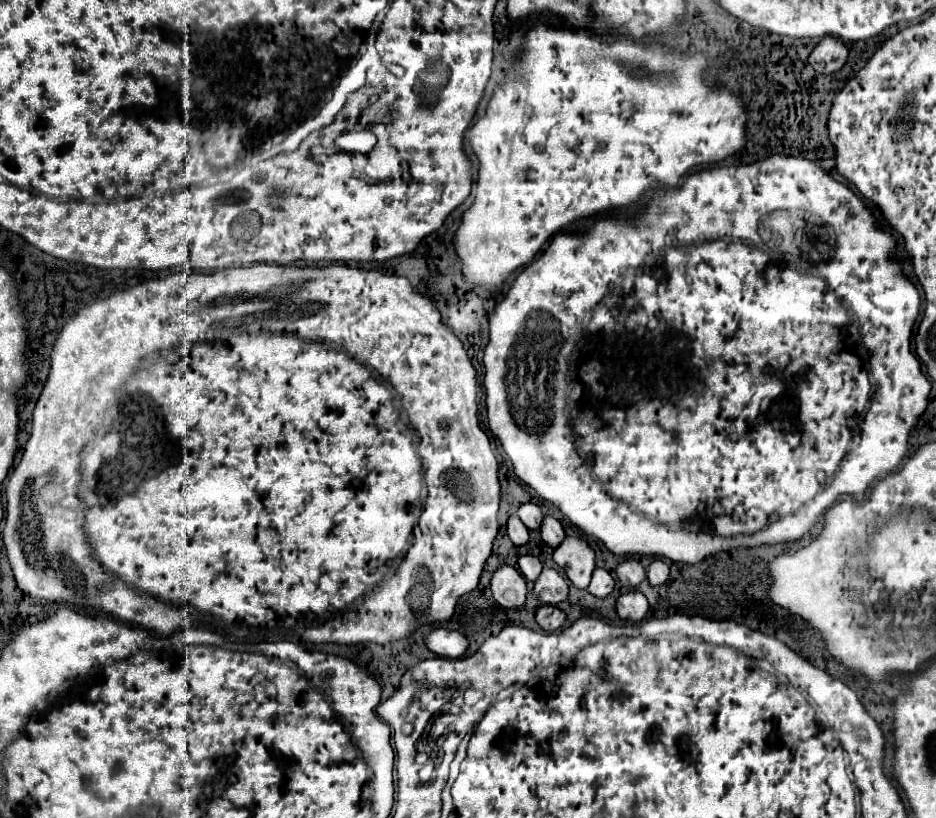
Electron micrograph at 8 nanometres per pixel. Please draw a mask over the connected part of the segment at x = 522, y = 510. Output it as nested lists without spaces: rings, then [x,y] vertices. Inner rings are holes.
[[[526,501],[518,507],[518,517],[522,519],[522,523],[530,529],[530,531],[536,531],[538,525],[540,525],[540,519],[542,519],[542,509],[532,503],[532,501]]]

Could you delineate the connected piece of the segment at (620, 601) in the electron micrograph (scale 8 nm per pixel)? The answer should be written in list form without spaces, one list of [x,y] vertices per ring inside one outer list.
[[[628,591],[628,593],[622,593],[618,599],[616,599],[616,613],[620,619],[624,621],[632,621],[632,623],[638,623],[644,619],[648,611],[648,601],[646,597],[640,593],[640,591]]]

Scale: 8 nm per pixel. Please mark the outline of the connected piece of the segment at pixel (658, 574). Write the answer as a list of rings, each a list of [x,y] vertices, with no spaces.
[[[654,559],[648,567],[648,579],[652,585],[662,585],[668,579],[668,565],[660,559]]]

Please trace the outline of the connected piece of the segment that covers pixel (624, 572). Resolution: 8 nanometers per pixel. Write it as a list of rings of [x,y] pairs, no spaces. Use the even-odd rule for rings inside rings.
[[[624,559],[616,567],[616,577],[620,579],[624,589],[636,589],[638,583],[642,583],[646,579],[646,571],[636,559]]]

